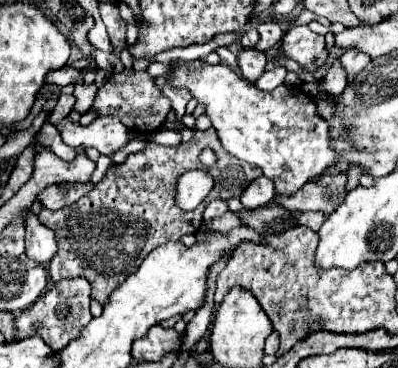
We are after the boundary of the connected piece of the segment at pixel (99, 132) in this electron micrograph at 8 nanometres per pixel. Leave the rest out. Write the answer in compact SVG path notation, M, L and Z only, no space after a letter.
M67 117L57 125L61 139L71 147L95 147L101 155L111 155L127 145L129 129L117 117L97 117L91 125L73 123Z

